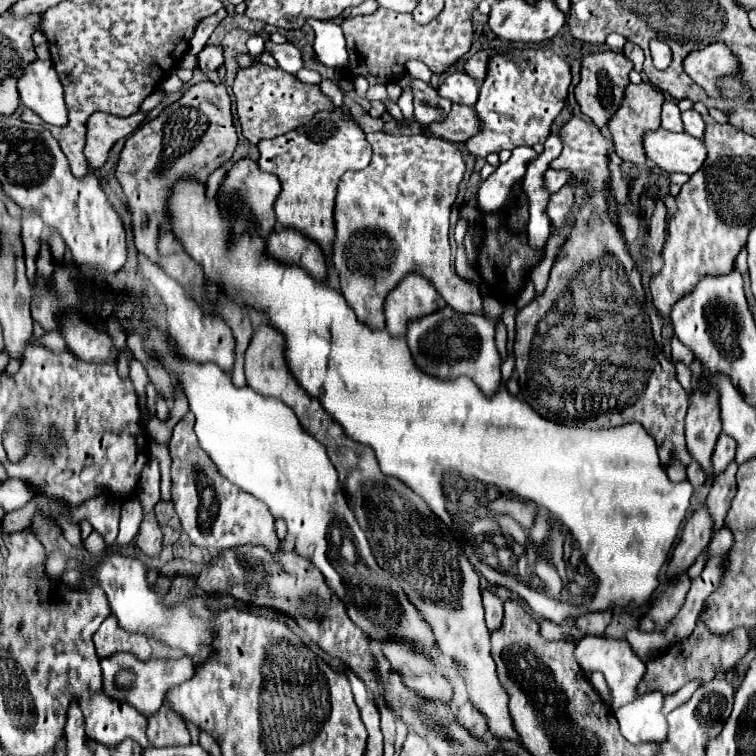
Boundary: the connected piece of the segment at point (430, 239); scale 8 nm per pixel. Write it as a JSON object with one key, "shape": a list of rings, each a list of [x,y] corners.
{"shape":[[[369,132],[367,134],[367,140],[369,144],[373,146],[373,158],[371,158],[371,164],[365,168],[365,170],[359,170],[359,172],[345,172],[341,182],[339,182],[339,190],[337,190],[337,196],[335,196],[335,208],[333,208],[333,218],[335,218],[335,244],[333,244],[333,254],[331,254],[331,260],[333,260],[333,266],[339,274],[339,280],[341,280],[341,292],[345,296],[345,300],[349,302],[349,306],[355,310],[357,318],[363,322],[363,324],[369,324],[371,328],[385,328],[385,318],[383,318],[383,304],[385,304],[385,296],[399,284],[399,280],[403,280],[403,276],[407,274],[407,270],[413,268],[415,274],[421,274],[421,276],[427,276],[429,282],[437,288],[437,292],[443,296],[443,300],[447,302],[449,308],[453,308],[457,314],[479,314],[483,310],[483,302],[481,302],[481,294],[479,294],[479,288],[475,284],[469,284],[465,280],[461,280],[453,268],[451,268],[451,248],[449,248],[449,214],[451,214],[451,204],[455,202],[457,198],[457,190],[459,190],[459,182],[463,180],[463,174],[465,174],[465,160],[463,160],[463,150],[459,144],[453,144],[453,142],[447,142],[443,138],[437,138],[437,136],[425,136],[425,134],[419,134],[419,136],[413,136],[413,134],[403,134],[403,136],[395,136],[395,134],[387,134],[387,132]]]}

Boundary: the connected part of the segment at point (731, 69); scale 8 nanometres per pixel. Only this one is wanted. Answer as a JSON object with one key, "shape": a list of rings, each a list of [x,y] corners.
{"shape":[[[711,44],[709,48],[691,52],[685,62],[685,72],[703,86],[711,96],[719,96],[717,92],[717,78],[725,74],[739,72],[739,66],[735,64],[735,56],[725,44]]]}

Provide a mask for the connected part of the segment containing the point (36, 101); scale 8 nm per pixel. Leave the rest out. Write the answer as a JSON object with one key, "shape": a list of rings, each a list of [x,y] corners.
{"shape":[[[35,60],[27,64],[17,84],[21,104],[39,114],[47,124],[65,126],[67,108],[63,102],[63,86],[51,60]]]}

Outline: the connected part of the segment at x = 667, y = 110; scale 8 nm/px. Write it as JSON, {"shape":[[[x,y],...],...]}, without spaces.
{"shape":[[[673,102],[663,104],[661,112],[661,128],[669,132],[683,132],[683,120],[681,120],[681,110]]]}

